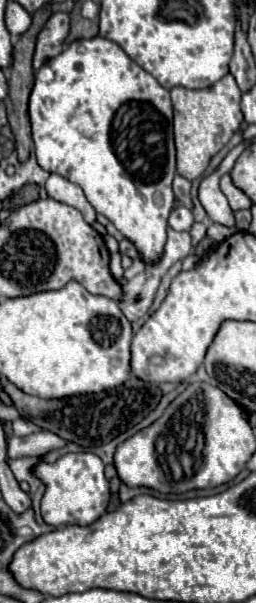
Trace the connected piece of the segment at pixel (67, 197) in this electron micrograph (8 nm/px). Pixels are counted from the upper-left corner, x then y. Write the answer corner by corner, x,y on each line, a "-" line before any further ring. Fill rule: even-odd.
52,173
52,175
48,177
48,181
46,181
46,191
48,191
48,195
50,195
52,199
76,207
76,209
84,215
84,219
86,219
88,223
94,223
94,221
96,221
96,211
94,211
94,207
88,203
88,199
84,197
82,189
80,189
78,185
74,185
72,181
68,181
66,177

